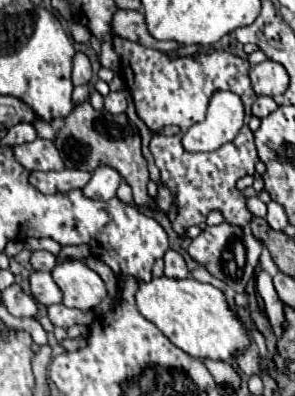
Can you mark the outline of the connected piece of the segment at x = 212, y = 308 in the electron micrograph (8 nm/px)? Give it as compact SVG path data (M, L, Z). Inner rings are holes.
M153 277L149 283L137 279L139 289L135 293L135 305L139 313L155 323L173 345L189 353L191 357L209 357L217 361L229 361L237 351L249 345L249 333L237 319L235 311L229 309L225 295L209 283L199 283L193 277L171 279Z

